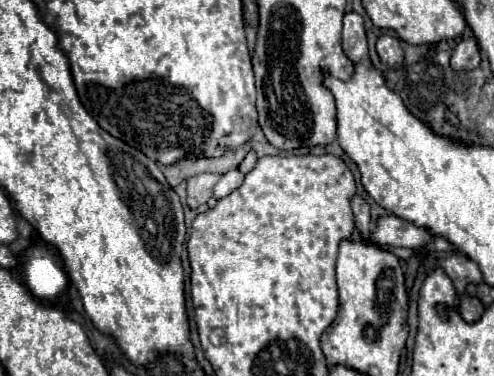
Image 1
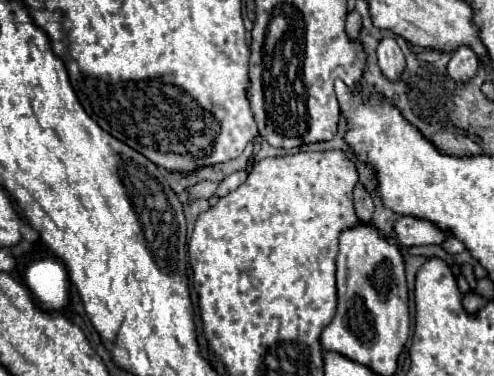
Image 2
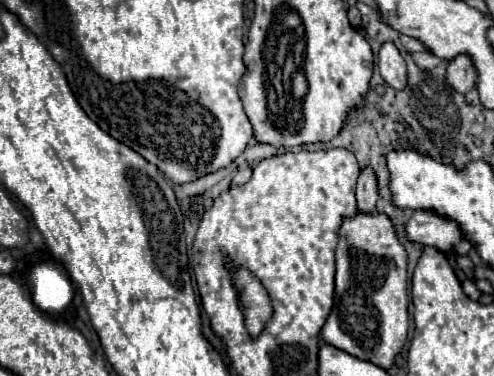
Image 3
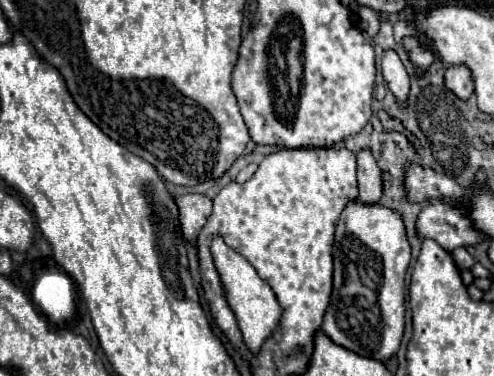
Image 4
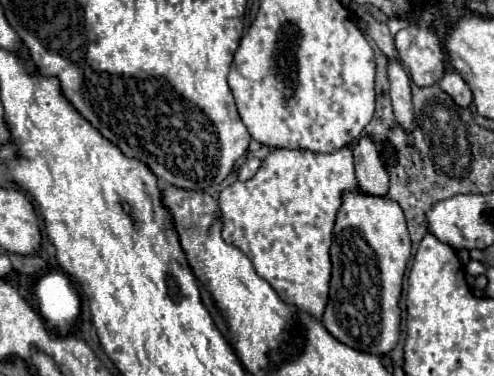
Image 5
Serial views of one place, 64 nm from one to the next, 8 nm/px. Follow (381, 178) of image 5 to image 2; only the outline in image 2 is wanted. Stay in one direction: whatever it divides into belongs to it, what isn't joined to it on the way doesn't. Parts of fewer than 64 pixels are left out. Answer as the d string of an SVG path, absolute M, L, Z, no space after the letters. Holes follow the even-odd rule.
M358 184L356 190L354 190L354 210L356 210L356 216L360 222L368 224L372 220L372 212L374 212L374 204L372 204L372 198L370 194Z

